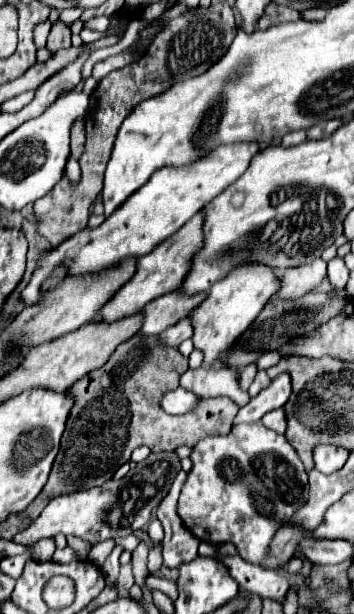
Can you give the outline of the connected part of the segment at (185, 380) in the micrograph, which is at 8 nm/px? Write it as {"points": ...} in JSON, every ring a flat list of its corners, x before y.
{"points":[[206,364,200,368,188,368,180,376,180,386,188,392,194,392,200,398,216,398,228,396,238,406,246,406,250,396,248,392,240,390,236,384,236,374,232,370,214,370]]}

